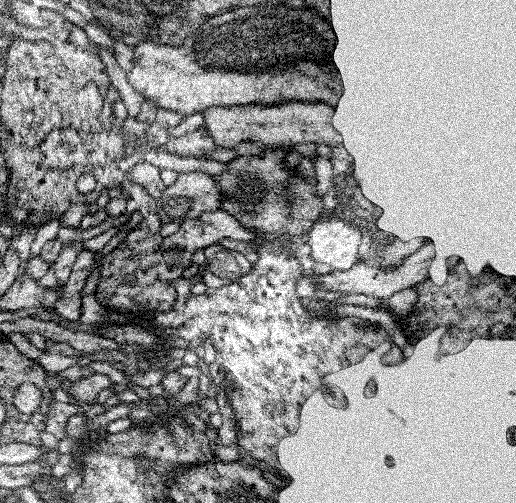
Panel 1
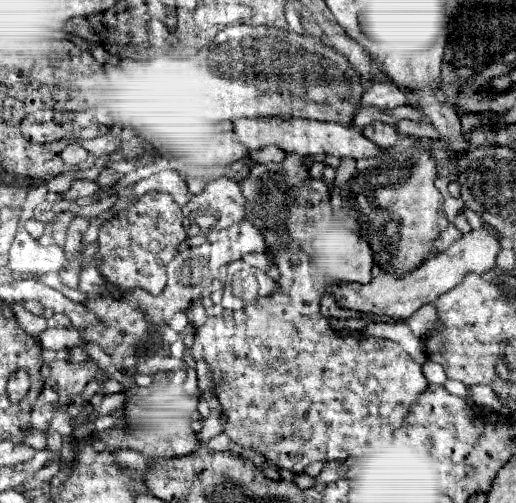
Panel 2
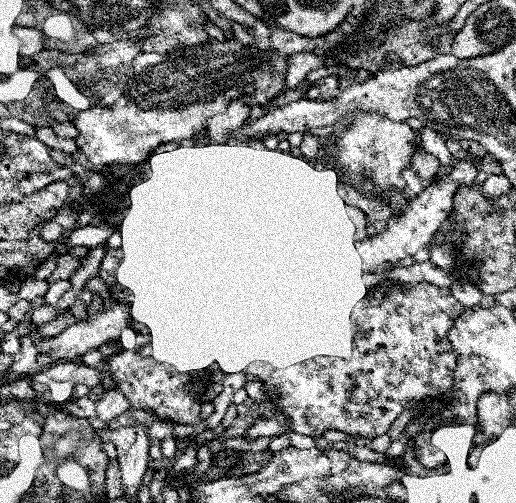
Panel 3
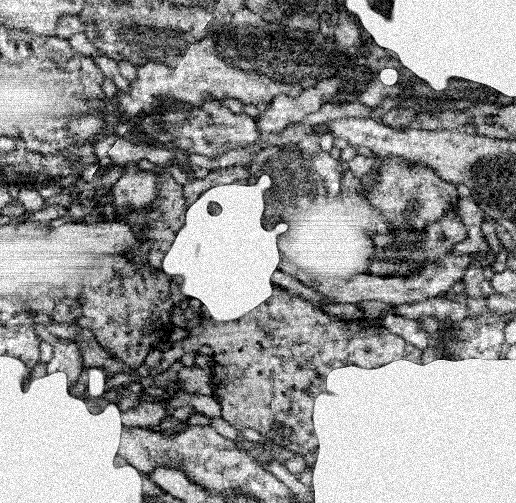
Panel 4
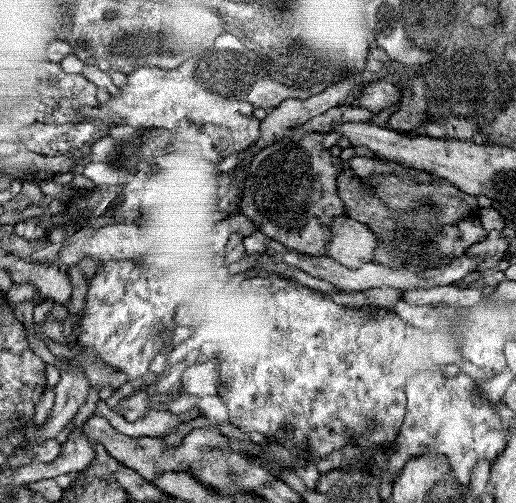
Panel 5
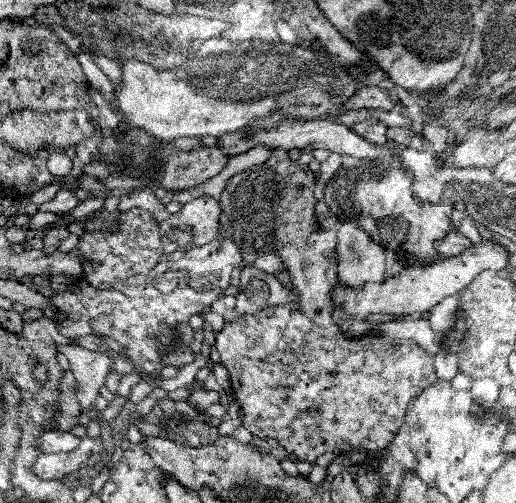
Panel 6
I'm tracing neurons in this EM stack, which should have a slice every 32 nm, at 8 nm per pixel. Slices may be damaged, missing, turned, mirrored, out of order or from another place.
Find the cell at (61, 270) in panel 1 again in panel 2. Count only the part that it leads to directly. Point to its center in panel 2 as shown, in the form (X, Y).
(60, 225)

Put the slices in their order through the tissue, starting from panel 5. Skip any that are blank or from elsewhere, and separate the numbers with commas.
5, 4, 3, 6, 2, 1

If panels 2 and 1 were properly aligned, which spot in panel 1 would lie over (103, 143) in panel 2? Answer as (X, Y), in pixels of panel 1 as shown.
(110, 170)

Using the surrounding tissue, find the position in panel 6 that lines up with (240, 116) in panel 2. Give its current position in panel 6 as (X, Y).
(221, 130)

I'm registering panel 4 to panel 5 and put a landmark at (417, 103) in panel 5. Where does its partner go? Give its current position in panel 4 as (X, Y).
(416, 99)

